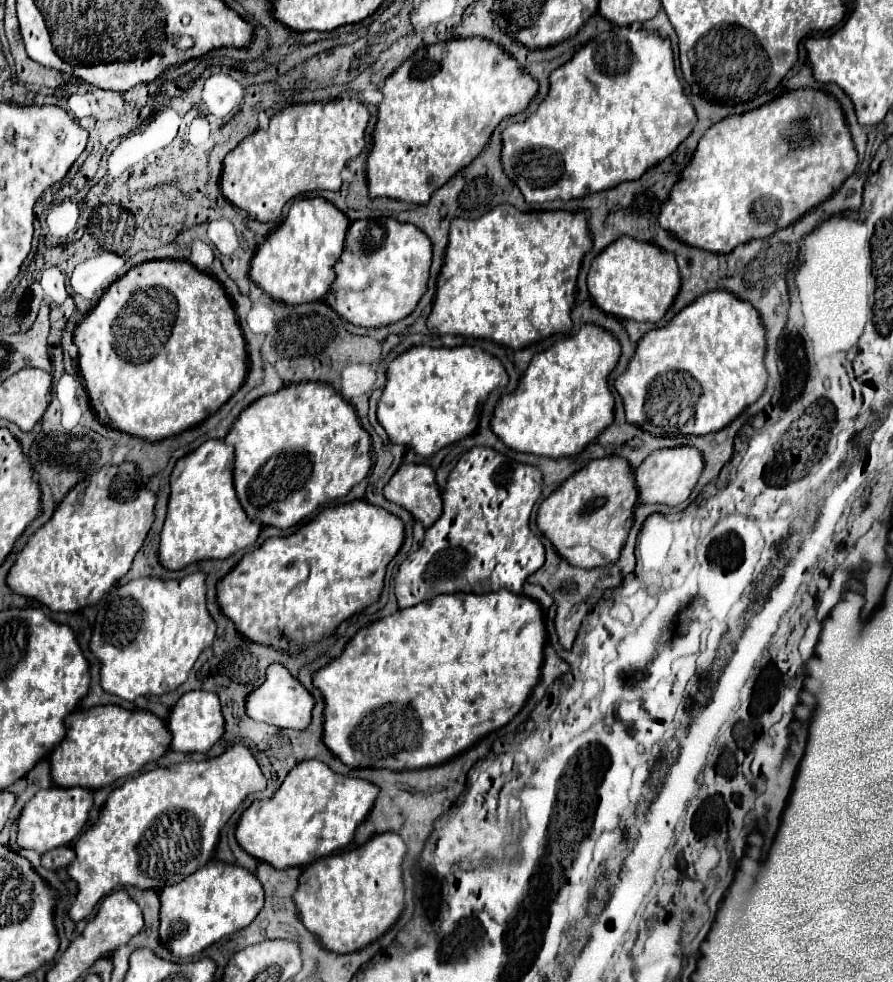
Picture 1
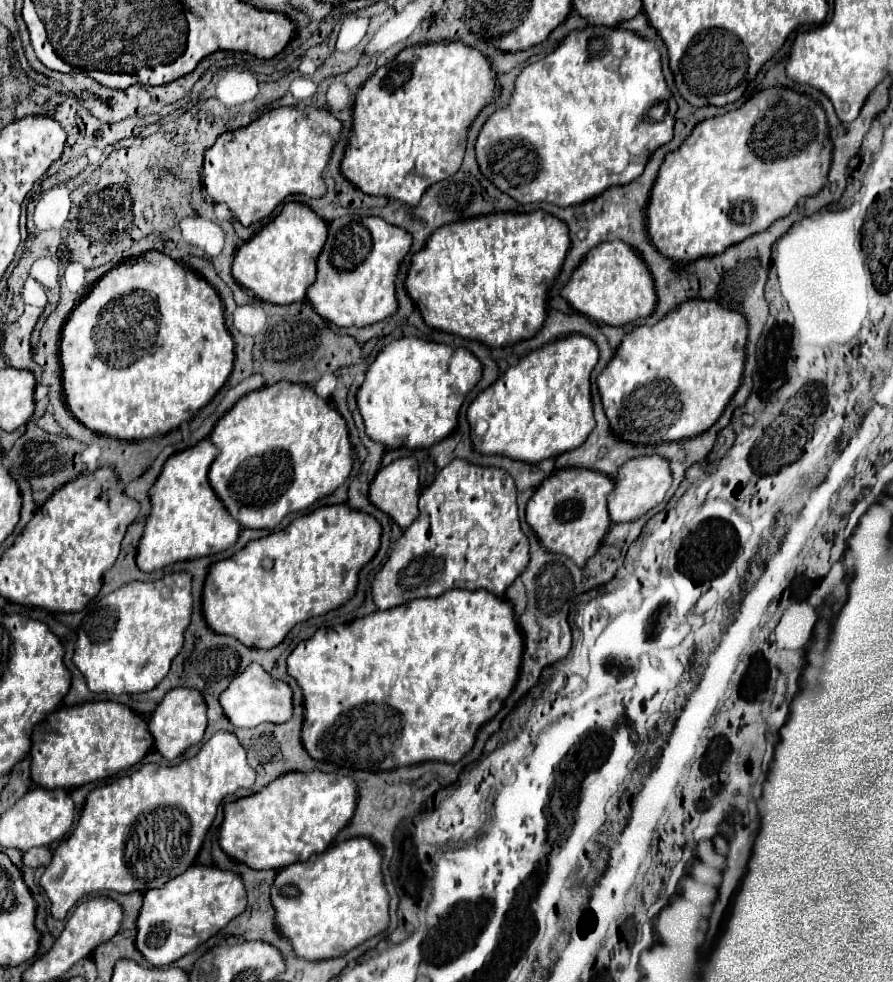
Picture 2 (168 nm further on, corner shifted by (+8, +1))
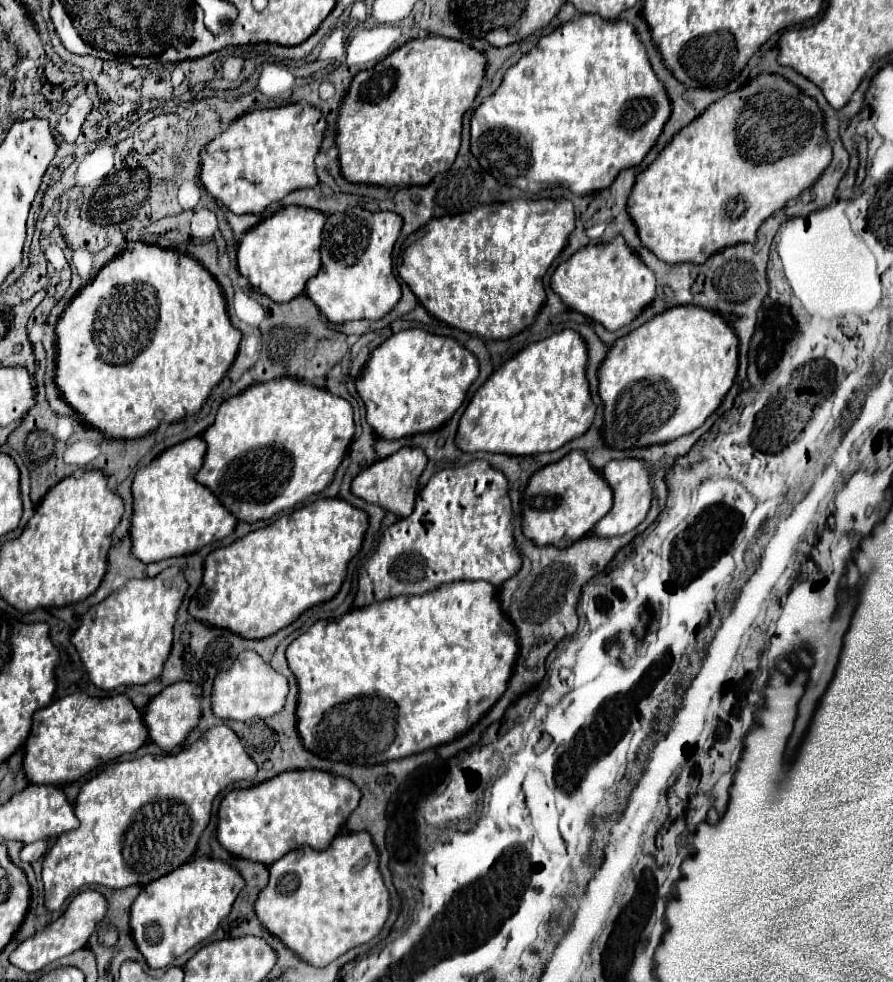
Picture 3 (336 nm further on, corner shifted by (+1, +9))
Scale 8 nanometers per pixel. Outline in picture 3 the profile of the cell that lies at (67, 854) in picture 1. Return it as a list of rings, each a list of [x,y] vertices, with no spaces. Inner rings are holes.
[[[39,840],[39,842],[33,842],[33,844],[23,846],[23,850],[21,850],[19,856],[21,856],[23,862],[35,862],[35,860],[43,858],[45,850],[47,850],[47,842],[45,840]]]

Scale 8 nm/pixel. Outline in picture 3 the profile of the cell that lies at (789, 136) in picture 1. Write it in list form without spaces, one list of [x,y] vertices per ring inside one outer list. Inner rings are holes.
[[[759,74],[747,86],[743,86],[737,92],[731,92],[731,94],[723,96],[721,100],[717,100],[715,104],[711,104],[701,116],[697,116],[697,120],[687,124],[669,142],[669,146],[661,152],[661,156],[655,160],[655,164],[651,164],[645,172],[639,174],[639,180],[635,180],[635,186],[633,186],[633,192],[629,198],[629,214],[639,230],[643,244],[651,252],[655,252],[655,256],[659,256],[663,262],[669,262],[669,264],[705,262],[711,254],[715,254],[727,246],[733,246],[739,242],[755,242],[757,230],[763,224],[763,220],[767,220],[767,216],[781,210],[789,200],[797,198],[805,188],[815,184],[815,180],[823,174],[823,170],[827,168],[829,162],[831,162],[831,146],[827,144],[827,134],[823,132],[823,112],[821,112],[819,104],[811,96],[801,92],[795,84],[787,82],[785,78],[781,78],[777,74]]]

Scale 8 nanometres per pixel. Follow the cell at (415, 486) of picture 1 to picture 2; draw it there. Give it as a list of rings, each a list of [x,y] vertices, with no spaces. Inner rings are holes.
[[[398,458],[378,470],[370,484],[370,502],[386,512],[402,530],[418,516],[418,462],[416,458]]]

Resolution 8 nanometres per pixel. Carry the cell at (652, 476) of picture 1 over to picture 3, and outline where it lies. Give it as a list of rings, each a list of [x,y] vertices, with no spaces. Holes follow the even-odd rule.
[[[623,458],[623,460],[611,460],[603,470],[603,478],[609,482],[613,488],[613,510],[595,526],[593,534],[609,538],[609,536],[621,536],[637,528],[653,502],[653,486],[651,486],[651,476],[649,476],[649,464],[645,460],[637,458]]]

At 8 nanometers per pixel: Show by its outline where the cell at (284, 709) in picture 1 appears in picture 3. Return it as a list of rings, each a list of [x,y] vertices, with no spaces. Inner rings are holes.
[[[247,650],[237,656],[233,666],[227,672],[221,672],[215,678],[213,686],[213,712],[219,718],[233,720],[251,720],[251,718],[269,718],[281,712],[289,694],[287,678],[275,672],[257,652]]]

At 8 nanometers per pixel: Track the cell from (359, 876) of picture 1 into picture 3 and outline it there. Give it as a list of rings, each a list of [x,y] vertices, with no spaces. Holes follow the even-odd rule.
[[[345,832],[335,836],[329,850],[315,852],[311,848],[299,848],[289,852],[281,860],[269,866],[269,884],[259,894],[255,902],[255,912],[261,924],[275,936],[279,936],[285,946],[289,946],[301,960],[311,962],[313,966],[325,966],[347,950],[369,942],[375,938],[391,910],[389,892],[383,884],[383,876],[377,868],[379,856],[373,846],[373,840],[367,832]]]

